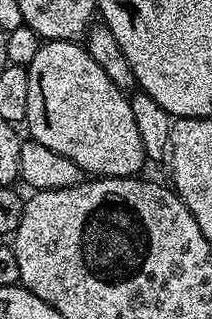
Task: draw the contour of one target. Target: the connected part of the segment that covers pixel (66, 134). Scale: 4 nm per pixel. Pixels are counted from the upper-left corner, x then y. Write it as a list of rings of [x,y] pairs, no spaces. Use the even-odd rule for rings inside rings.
[[[44,41],[38,55],[26,67],[30,75],[30,96],[26,98],[27,136],[33,141],[74,159],[81,171],[96,177],[135,177],[146,165],[142,138],[134,123],[134,111],[130,111],[130,97],[120,89],[94,59],[87,49],[76,41]]]

